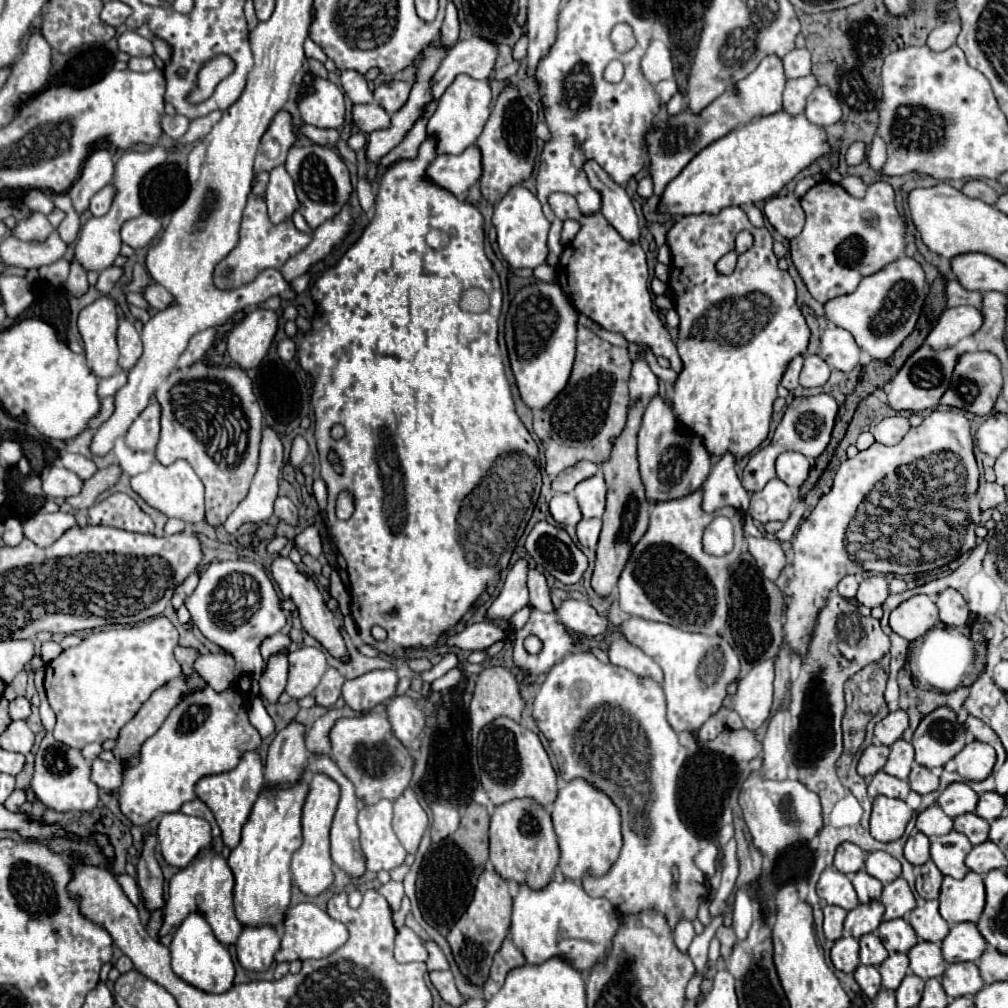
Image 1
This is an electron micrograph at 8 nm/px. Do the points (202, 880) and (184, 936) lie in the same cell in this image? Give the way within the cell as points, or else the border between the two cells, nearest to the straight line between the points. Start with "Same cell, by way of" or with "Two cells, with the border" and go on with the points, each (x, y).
Two cells, with the border (172, 933), (177, 930), (177, 927), (181, 925), (183, 919), (189, 913), (201, 913), (209, 922), (209, 925), (211, 925), (215, 937), (223, 945)

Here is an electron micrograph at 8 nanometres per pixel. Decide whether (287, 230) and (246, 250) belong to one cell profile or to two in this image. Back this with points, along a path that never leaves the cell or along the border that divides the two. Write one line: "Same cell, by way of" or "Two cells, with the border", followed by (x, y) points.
Same cell, by way of (269, 251)

